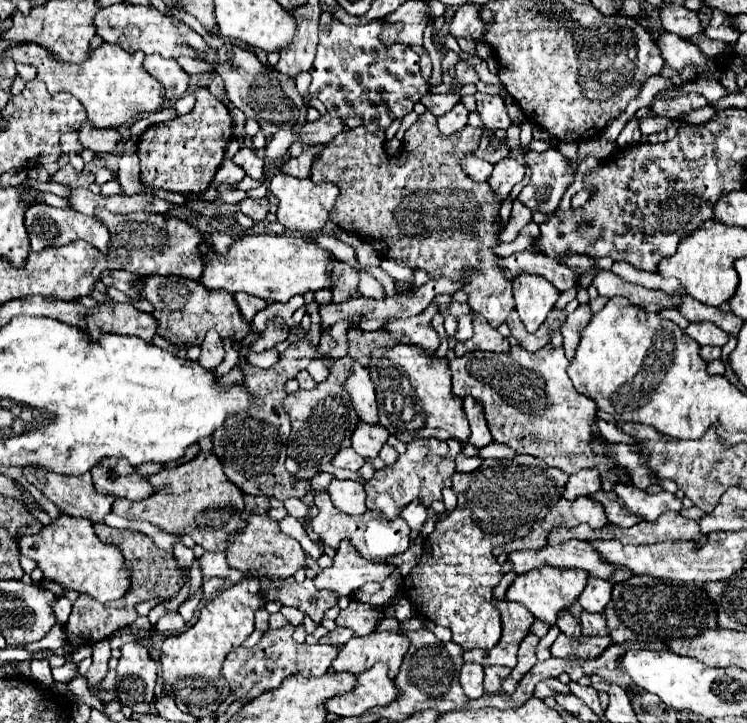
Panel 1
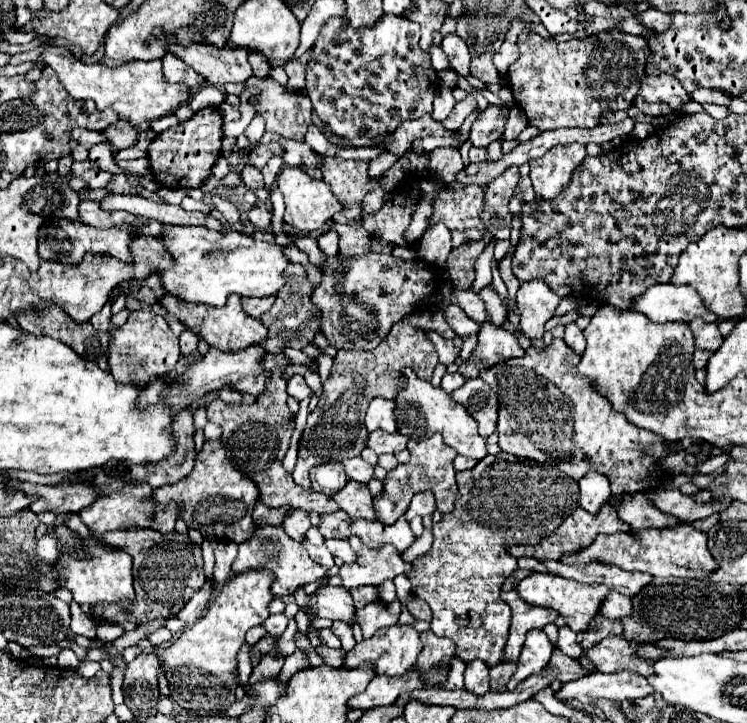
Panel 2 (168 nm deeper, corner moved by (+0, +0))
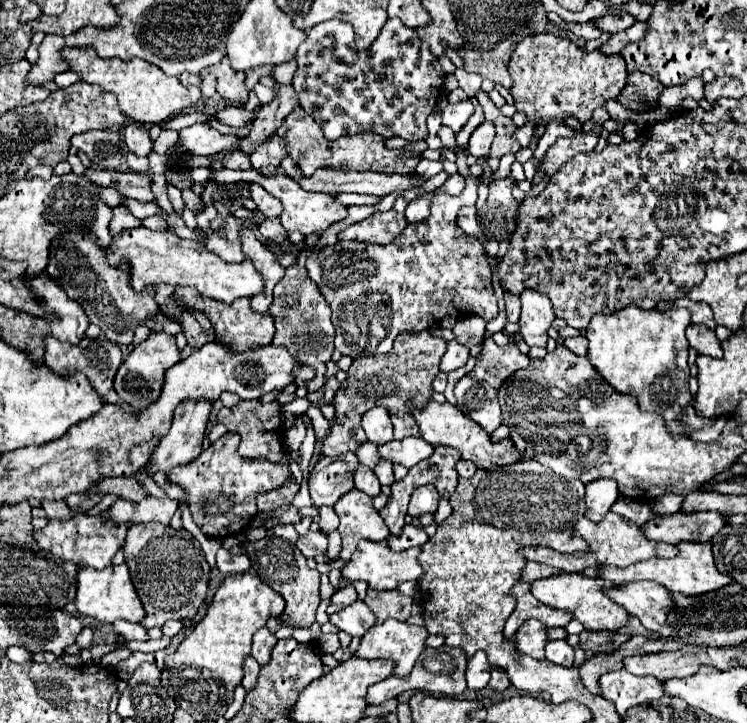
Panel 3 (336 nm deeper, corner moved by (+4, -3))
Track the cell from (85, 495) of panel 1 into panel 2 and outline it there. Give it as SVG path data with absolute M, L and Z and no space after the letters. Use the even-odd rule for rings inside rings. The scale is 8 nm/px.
M103 469L89 471L87 483L93 483L93 487L97 487L97 491L101 491L101 499L97 499L89 507L85 507L85 511L79 511L79 517L89 527L89 531L95 533L97 537L101 537L107 531L129 529L129 527L155 529L155 531L161 531L161 533L175 531L177 505L169 503L167 507L155 507L151 501L147 501L151 497L151 493L153 493L153 489L149 485L131 485L131 483L125 483L125 481L109 479L103 473Z

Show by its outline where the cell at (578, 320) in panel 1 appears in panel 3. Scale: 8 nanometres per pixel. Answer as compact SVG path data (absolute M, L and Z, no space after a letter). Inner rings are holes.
M575 336L575 338L567 338L565 342L563 342L571 352L577 352L577 354L581 354L581 356L587 356L587 338L585 336Z

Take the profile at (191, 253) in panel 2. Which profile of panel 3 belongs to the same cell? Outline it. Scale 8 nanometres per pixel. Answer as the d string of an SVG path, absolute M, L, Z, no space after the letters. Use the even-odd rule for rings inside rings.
M133 228L123 230L115 236L113 244L107 248L107 260L111 266L129 264L129 284L133 290L143 292L147 286L157 284L173 284L173 286L193 286L203 296L233 302L237 298L251 298L263 290L263 278L255 270L253 262L247 258L241 264L223 262L217 254L209 252L203 244L193 240L181 240L171 230L149 230L149 228Z

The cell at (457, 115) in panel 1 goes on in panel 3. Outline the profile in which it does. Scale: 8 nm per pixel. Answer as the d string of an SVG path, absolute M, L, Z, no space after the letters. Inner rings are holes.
M469 100L465 102L459 102L459 104L449 104L445 110L443 110L443 124L453 128L453 132L459 132L467 120L473 116L475 108Z

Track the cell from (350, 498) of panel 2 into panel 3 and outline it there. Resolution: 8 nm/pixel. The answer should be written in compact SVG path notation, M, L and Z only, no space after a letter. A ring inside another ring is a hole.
M355 488L345 496L341 496L341 500L333 508L341 518L339 532L343 538L343 550L341 550L343 560L351 560L351 554L359 540L383 542L389 538L389 530L383 518L373 508L373 502L365 492Z

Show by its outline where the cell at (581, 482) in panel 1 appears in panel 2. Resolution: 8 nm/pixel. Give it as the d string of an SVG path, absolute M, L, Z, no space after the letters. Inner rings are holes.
M589 473L579 479L579 505L585 511L595 515L599 507L609 499L609 495L611 491L609 491L609 481L605 479L605 475Z

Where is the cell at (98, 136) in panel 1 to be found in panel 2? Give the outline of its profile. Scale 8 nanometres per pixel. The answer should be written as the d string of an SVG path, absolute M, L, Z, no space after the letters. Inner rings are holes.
M117 121L117 123L109 125L103 135L117 149L127 149L127 147L131 147L137 141L137 133L135 133L133 125L123 123L123 121Z

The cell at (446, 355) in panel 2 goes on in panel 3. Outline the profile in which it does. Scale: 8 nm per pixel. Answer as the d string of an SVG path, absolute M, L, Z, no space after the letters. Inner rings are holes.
M451 340L449 342L449 348L441 360L441 370L443 372L451 372L451 370L457 370L457 368L463 368L469 360L469 348L459 344L457 340Z

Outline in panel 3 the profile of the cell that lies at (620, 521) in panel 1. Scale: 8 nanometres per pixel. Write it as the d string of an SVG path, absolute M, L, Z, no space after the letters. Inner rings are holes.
M695 512L695 514L671 514L657 516L643 526L647 538L655 542L681 544L681 542L709 542L723 526L727 516L717 512Z

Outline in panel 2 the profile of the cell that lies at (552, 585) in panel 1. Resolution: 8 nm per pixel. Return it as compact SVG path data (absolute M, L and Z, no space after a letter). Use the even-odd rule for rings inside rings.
M531 573L529 577L519 581L517 593L521 595L521 599L525 599L531 605L555 609L559 615L563 615L567 619L567 625L575 633L579 633L579 631L585 631L589 627L589 621L593 619L593 615L599 613L597 605L601 605L601 601L609 593L609 589L599 583L591 583L591 585L577 583L577 581L571 581L571 579L565 579L559 575L551 575L551 573Z

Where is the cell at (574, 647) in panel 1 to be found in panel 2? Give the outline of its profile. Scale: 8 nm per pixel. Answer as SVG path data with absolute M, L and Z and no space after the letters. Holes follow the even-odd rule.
M613 635L613 637L599 641L591 649L587 649L585 657L593 663L593 667L597 671L603 671L603 673L627 669L627 671L635 671L643 677L653 675L653 667L651 667L653 661L635 657L635 651L637 651L637 643L627 641L625 637Z

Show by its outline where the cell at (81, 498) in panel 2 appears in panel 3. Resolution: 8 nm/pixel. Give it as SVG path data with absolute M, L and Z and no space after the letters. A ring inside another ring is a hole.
M135 474L131 476L119 476L119 478L105 478L101 482L97 482L93 488L89 488L89 492L103 492L103 494L119 494L125 500L133 500L139 502L141 498L147 498L149 492L141 486L141 482L137 480Z

